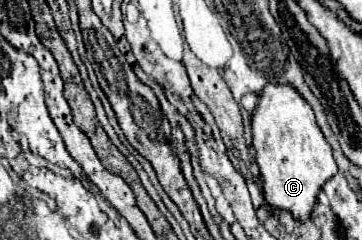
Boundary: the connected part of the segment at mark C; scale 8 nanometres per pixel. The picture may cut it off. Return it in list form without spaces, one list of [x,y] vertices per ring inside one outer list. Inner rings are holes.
[[[267,83],[253,111],[251,125],[267,205],[289,209],[301,221],[309,219],[323,183],[337,173],[331,145],[315,121],[313,107],[289,83]]]

